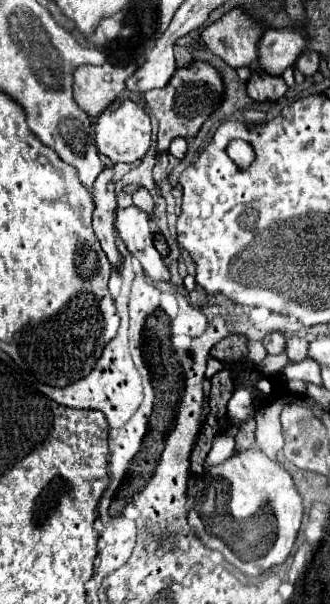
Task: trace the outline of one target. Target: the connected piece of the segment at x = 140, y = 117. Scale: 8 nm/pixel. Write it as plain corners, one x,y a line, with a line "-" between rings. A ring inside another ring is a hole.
121,100
119,110
105,110
95,126
95,146
99,154
107,156
113,164
119,162
137,162
141,160
151,144
151,120
145,110
141,110
135,102
131,100

